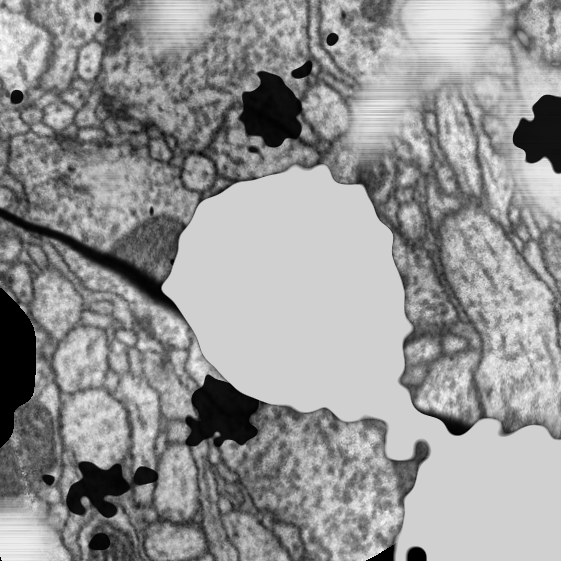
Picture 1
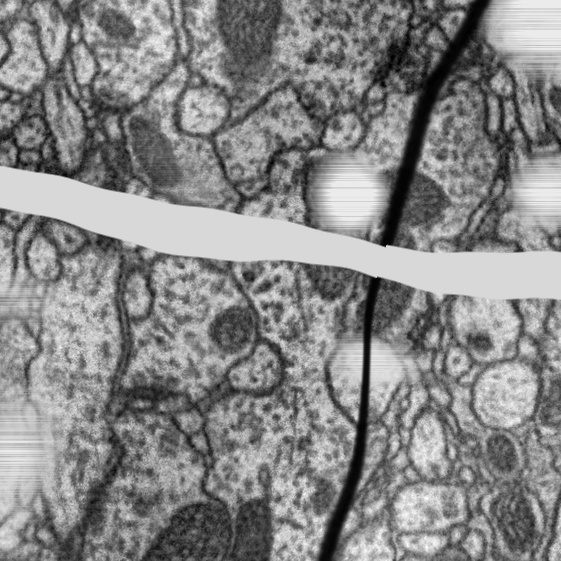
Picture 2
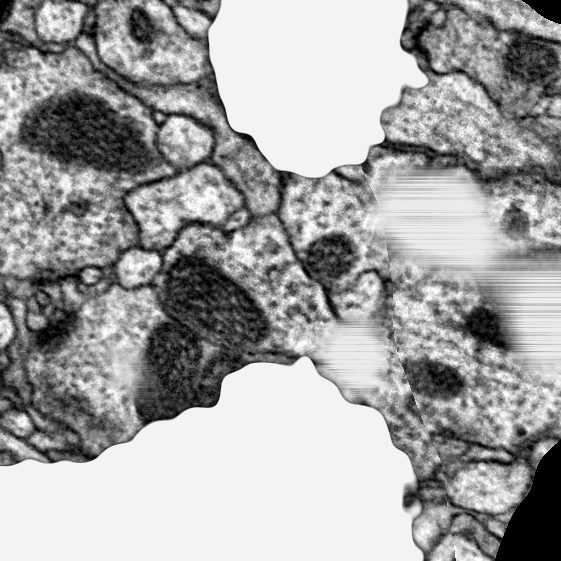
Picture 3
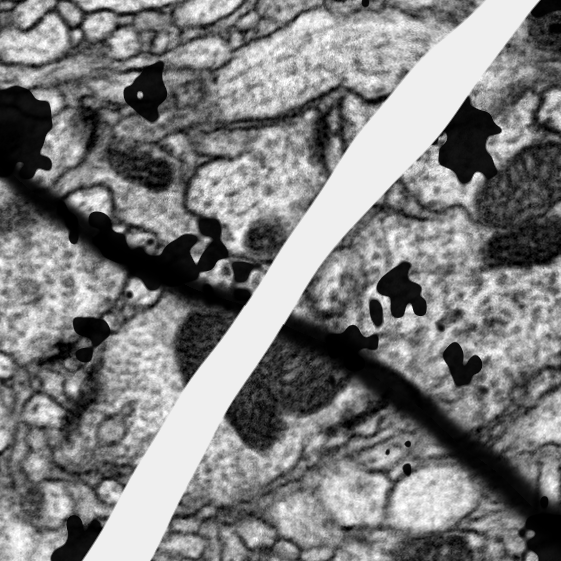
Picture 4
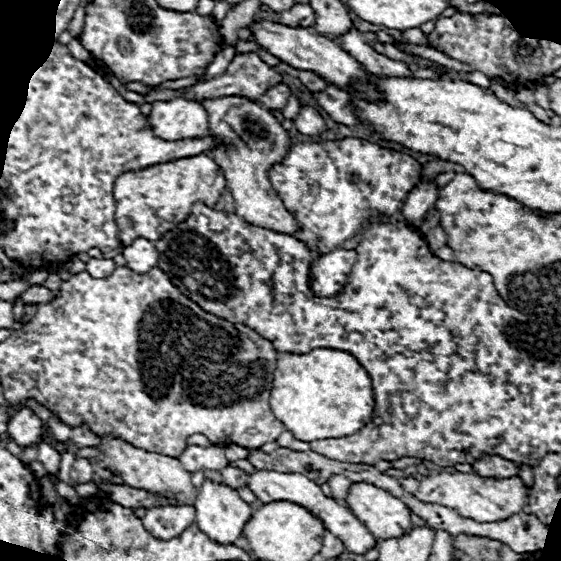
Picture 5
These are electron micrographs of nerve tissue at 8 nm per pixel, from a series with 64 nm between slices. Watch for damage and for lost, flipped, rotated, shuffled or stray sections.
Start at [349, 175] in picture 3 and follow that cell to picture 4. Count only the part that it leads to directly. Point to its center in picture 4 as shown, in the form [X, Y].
[221, 142]

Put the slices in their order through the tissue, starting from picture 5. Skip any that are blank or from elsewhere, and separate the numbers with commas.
5, 1, 4, 2, 3

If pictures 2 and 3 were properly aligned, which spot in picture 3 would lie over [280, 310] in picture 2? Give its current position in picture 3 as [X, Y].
[293, 292]

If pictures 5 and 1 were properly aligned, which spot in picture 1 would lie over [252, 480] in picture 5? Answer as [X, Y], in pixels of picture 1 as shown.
[124, 365]

